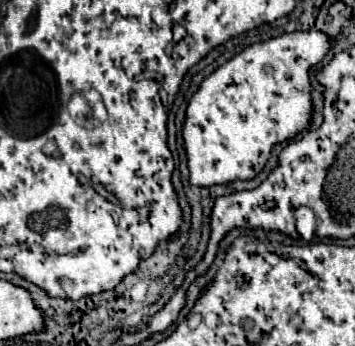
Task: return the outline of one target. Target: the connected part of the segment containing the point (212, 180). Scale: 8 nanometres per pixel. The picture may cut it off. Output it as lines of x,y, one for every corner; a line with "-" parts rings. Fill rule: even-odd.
290,32
268,42
252,44
224,66
214,70
192,96
186,110
184,146
190,168
190,184
212,186
236,180
252,180
268,164
270,152
276,144
292,140
298,132
308,128
312,120
310,68
322,62
330,48
332,38
324,32

